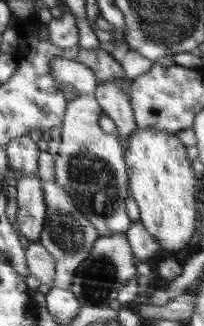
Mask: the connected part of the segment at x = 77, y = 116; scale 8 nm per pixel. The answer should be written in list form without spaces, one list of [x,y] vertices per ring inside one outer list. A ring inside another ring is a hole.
[[[53,58],[51,60],[51,75],[55,78],[59,90],[62,86],[72,86],[78,95],[68,102],[65,109],[65,118],[60,125],[62,132],[58,140],[48,141],[48,152],[55,162],[55,180],[60,183],[74,198],[74,206],[82,211],[89,222],[93,223],[99,236],[112,236],[112,234],[125,234],[132,224],[132,220],[126,214],[125,198],[129,192],[129,176],[127,173],[124,146],[118,136],[105,133],[98,125],[99,118],[104,114],[103,108],[95,97],[97,80],[94,71],[83,62],[66,60],[65,58]]]

